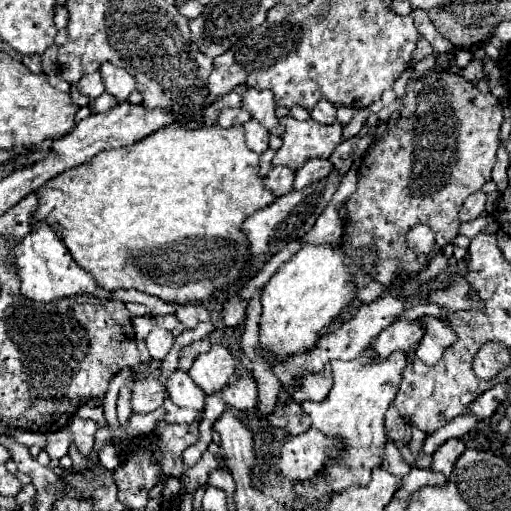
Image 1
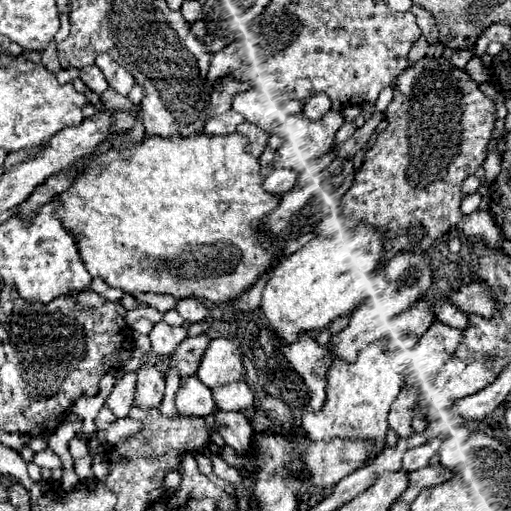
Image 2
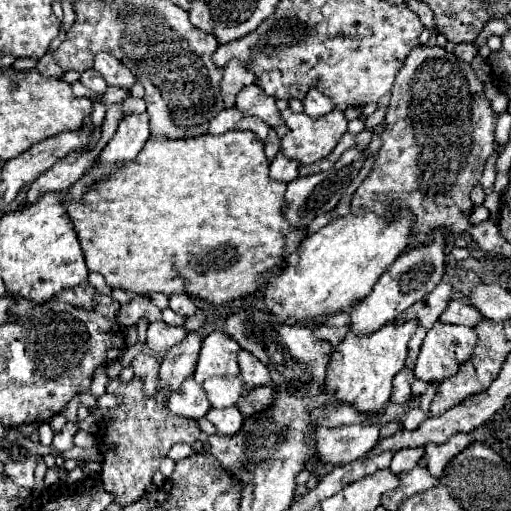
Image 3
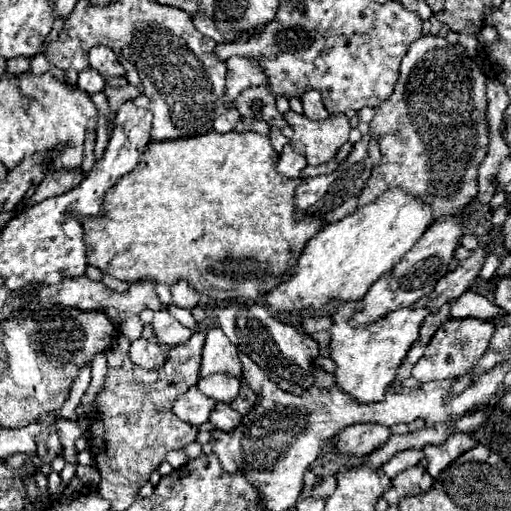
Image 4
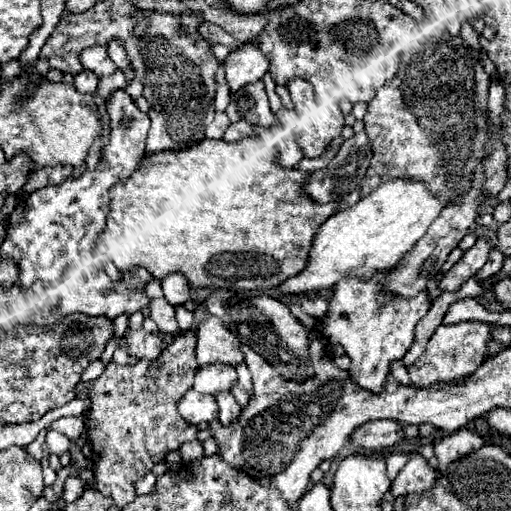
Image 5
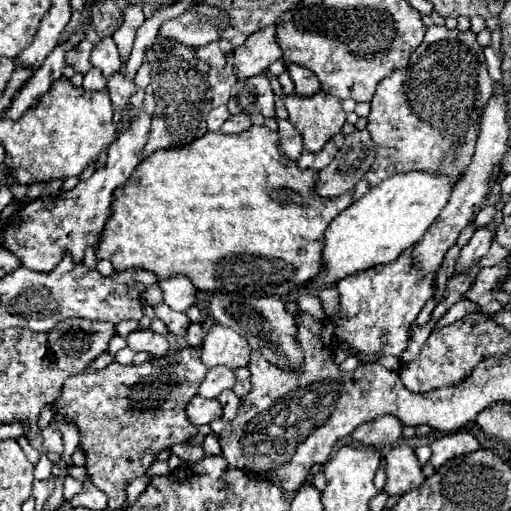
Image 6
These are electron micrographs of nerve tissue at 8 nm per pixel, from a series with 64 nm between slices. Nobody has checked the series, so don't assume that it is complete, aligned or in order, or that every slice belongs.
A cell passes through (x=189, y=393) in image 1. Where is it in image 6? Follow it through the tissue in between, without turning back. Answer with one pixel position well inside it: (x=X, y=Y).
(x=202, y=411)

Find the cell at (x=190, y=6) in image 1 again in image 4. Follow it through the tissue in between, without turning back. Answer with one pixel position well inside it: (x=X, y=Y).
(x=207, y=26)

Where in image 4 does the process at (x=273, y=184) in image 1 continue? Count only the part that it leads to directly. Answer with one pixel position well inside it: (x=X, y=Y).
(x=291, y=165)

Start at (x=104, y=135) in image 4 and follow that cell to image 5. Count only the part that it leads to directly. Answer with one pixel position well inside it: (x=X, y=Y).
(x=95, y=156)

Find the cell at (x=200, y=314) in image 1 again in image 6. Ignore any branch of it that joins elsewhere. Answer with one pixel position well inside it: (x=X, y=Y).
(x=179, y=292)

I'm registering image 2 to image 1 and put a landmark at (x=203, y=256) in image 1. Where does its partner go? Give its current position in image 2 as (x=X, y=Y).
(x=203, y=258)

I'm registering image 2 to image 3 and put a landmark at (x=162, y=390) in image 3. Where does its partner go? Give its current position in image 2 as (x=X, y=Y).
(x=165, y=391)

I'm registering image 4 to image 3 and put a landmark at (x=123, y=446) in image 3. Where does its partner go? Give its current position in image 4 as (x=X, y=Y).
(x=123, y=451)

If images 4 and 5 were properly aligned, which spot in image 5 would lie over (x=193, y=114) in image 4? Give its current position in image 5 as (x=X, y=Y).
(x=188, y=120)

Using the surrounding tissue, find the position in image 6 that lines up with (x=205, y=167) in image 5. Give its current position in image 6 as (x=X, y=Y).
(x=204, y=156)

